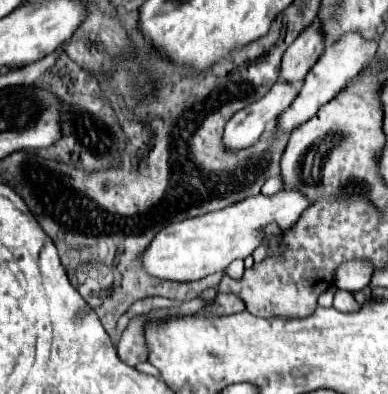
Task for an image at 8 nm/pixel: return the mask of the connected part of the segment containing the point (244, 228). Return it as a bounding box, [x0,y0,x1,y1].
[140,190,310,282]

